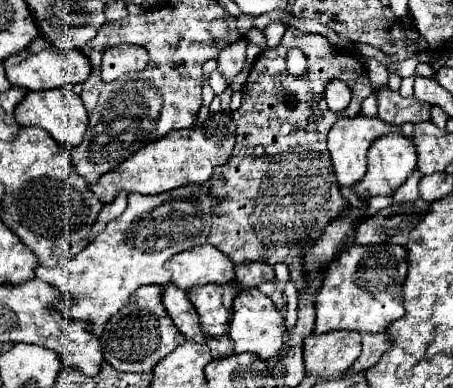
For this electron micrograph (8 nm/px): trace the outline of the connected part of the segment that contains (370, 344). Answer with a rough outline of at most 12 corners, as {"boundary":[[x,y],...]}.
{"boundary":[[386,331],[362,335],[352,371],[370,369],[392,347]]}

